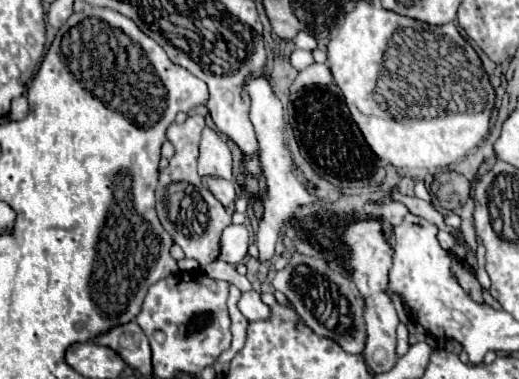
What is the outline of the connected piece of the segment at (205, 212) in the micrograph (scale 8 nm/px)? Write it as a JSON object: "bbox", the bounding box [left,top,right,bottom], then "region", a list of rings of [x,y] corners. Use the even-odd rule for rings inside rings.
{"bbox":[155,115,231,265],"region":[[[189,115],[185,123],[171,123],[167,129],[167,139],[175,147],[175,155],[171,157],[169,165],[159,171],[159,185],[155,191],[157,197],[157,217],[165,231],[173,237],[173,241],[185,251],[187,257],[207,265],[217,259],[219,255],[219,237],[221,231],[231,225],[231,215],[227,209],[211,195],[211,191],[201,185],[197,173],[197,159],[199,159],[199,141],[201,131],[205,127],[203,115]]]}

